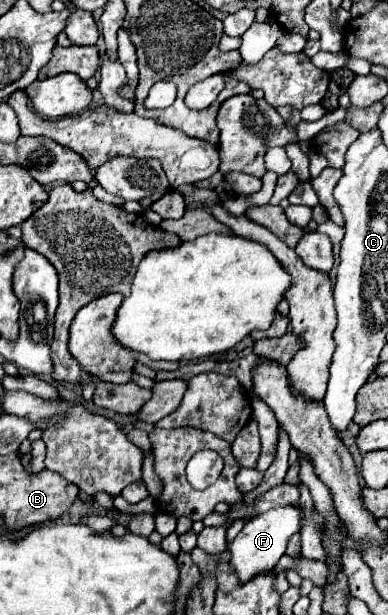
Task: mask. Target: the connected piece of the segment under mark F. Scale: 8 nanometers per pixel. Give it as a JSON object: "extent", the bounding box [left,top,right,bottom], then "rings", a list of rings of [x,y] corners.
{"extent":[231,505,301,581],"rings":[[[297,505],[273,507],[263,515],[251,517],[245,523],[243,531],[231,543],[231,565],[235,567],[239,579],[249,581],[251,575],[273,569],[277,565],[277,561],[281,559],[281,555],[285,553],[289,539],[295,533],[299,533],[299,523],[301,523],[301,509]]]}

